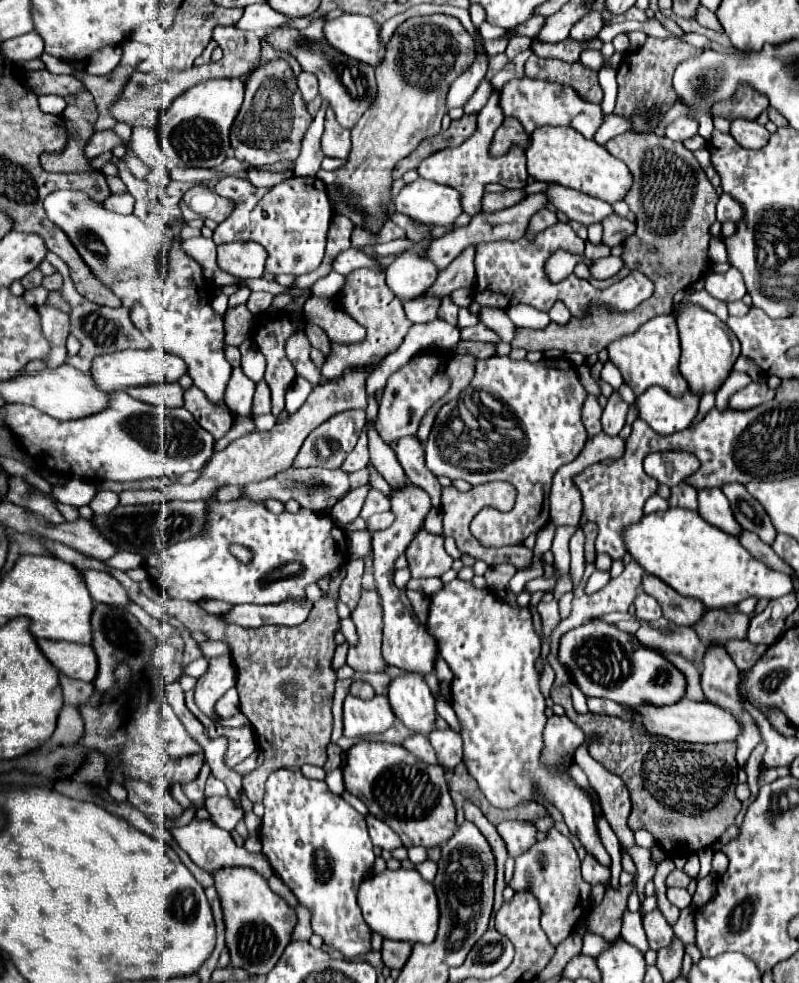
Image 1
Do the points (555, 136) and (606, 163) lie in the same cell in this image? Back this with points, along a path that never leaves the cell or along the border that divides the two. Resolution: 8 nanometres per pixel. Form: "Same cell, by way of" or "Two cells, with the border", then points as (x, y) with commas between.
Same cell, by way of (595, 164)

